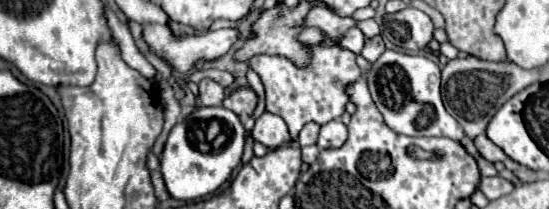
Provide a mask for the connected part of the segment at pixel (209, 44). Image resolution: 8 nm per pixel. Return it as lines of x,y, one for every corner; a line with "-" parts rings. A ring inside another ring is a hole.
147,24
145,30
143,30
143,36
145,36
145,40
149,42
149,46
153,48
153,52
155,52
159,58
167,60
167,64
171,64
171,66
173,66
177,72
181,72
181,74
185,74
185,72
187,72
191,66
195,66
195,62
201,60
201,58
205,58
205,60
215,60
215,58
227,54
229,48
241,38
241,34
239,34
239,30
237,30
235,26
231,26
231,28
221,28
221,30
209,30
209,32
197,34
197,36
175,36
167,24
165,24
165,26
161,26
161,24

